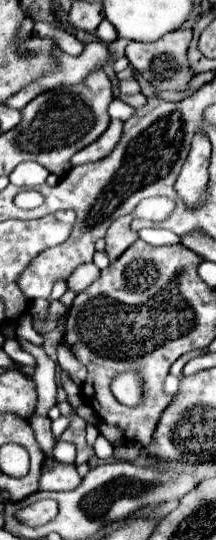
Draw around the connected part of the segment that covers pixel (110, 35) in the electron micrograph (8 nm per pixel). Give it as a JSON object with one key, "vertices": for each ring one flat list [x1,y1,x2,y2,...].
{"vertices":[[104,19,98,26,95,34,98,39,105,43,112,43,118,38,118,34,115,28,113,28,113,26,111,26,111,23,106,19]]}

